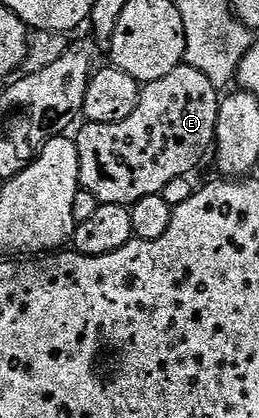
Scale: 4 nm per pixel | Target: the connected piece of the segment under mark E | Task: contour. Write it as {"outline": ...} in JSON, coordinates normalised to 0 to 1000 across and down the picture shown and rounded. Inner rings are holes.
{"outline":[[[703,151],[691,160],[676,160],[676,170],[660,170],[660,179],[629,179],[629,189],[571,196],[544,215],[544,234],[521,256],[521,266],[506,266],[506,275],[490,275],[490,285],[475,285],[475,294],[367,294],[347,289],[317,297],[313,321],[293,321],[290,328],[305,361],[309,450],[351,457],[351,467],[367,467],[378,486],[398,490],[494,490],[506,495],[525,481],[568,467],[618,464],[629,447],[645,447],[645,438],[660,438],[660,428],[730,423],[741,416],[741,404],[788,380],[792,364],[803,356],[811,364],[826,354],[838,333],[838,287],[846,285],[849,254],[853,232],[846,230],[842,206],[822,203],[815,189],[799,189],[799,179],[784,179],[784,170],[753,170],[753,160],[734,156]]]}

